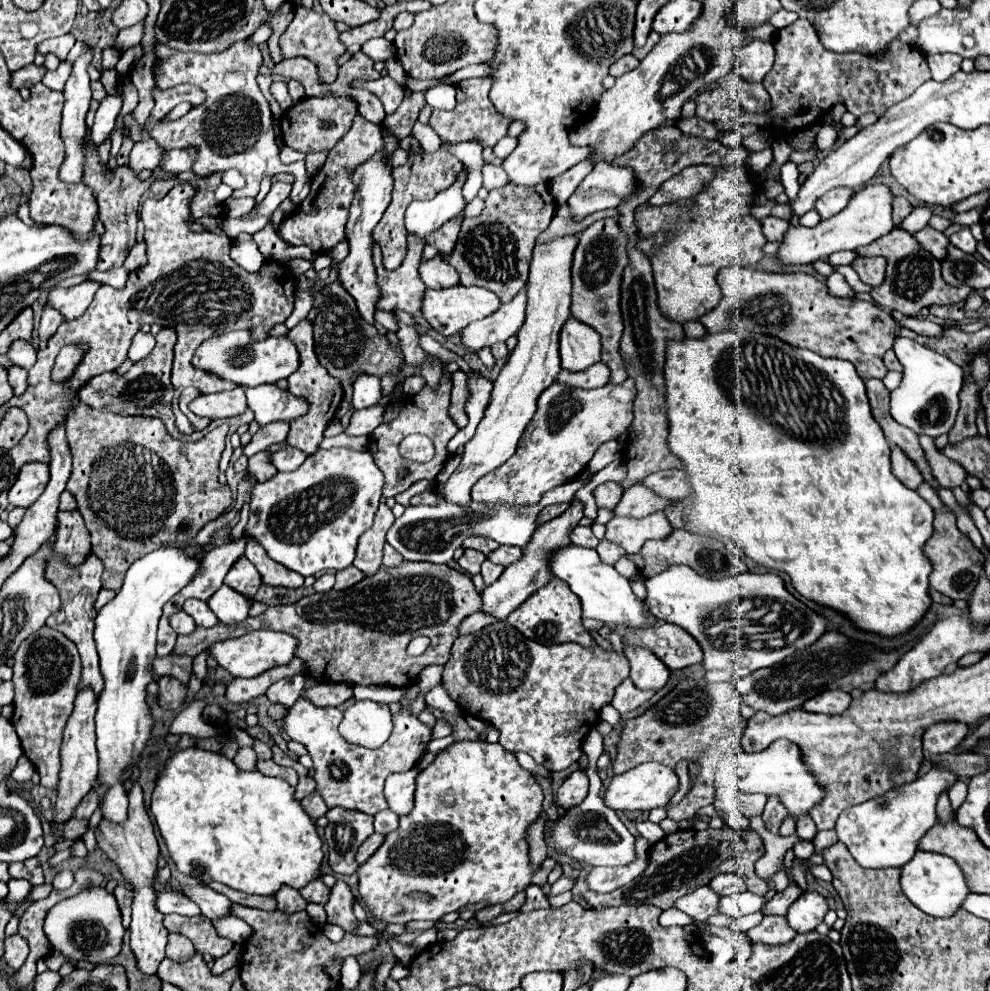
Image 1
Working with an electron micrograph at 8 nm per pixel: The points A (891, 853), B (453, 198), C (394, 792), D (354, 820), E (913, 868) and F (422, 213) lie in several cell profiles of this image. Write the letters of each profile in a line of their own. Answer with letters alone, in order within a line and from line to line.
A
B F
C
D
E

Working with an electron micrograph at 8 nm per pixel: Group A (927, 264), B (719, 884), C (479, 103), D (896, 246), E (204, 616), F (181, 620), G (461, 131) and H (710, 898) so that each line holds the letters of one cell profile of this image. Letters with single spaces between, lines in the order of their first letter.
A D
B
C G
E
F
H

